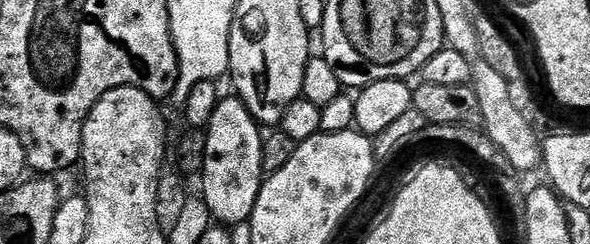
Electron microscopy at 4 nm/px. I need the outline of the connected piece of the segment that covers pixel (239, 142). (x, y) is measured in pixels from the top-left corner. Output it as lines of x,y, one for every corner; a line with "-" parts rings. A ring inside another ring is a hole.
223,98
205,128
206,151
202,156
202,191
200,198
210,211
211,220
222,225
245,224
256,209
256,197
264,182
262,174
263,132
260,124
248,113
241,99

